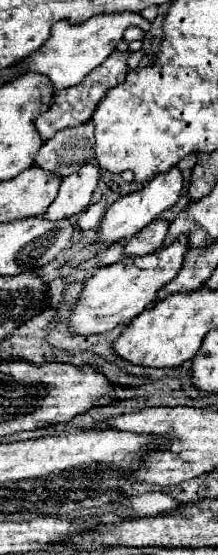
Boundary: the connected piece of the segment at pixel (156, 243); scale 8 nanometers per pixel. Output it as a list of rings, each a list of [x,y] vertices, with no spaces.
[[[165,220],[151,222],[151,226],[145,226],[139,234],[133,234],[131,240],[125,242],[125,248],[123,248],[125,256],[145,256],[159,250],[167,234],[167,228],[169,228],[169,222]]]

